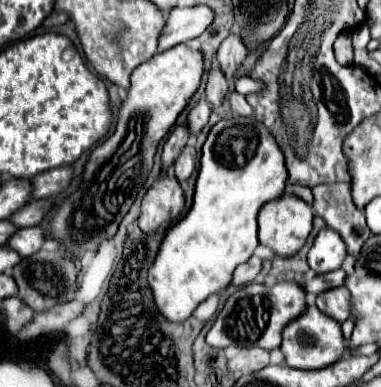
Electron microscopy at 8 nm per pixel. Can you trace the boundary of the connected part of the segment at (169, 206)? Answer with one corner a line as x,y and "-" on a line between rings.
161,172
153,182
153,186
143,196
139,228
151,234
161,224
177,222
183,204
185,204
185,198
183,198
179,180
171,174

